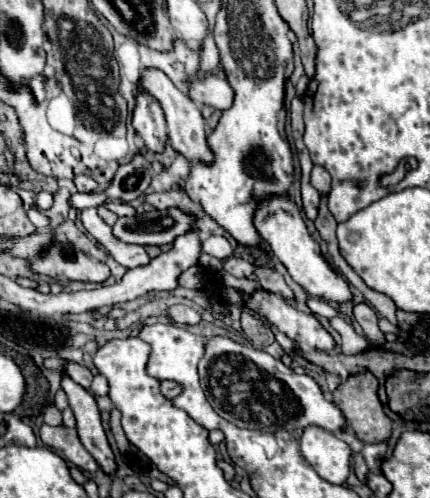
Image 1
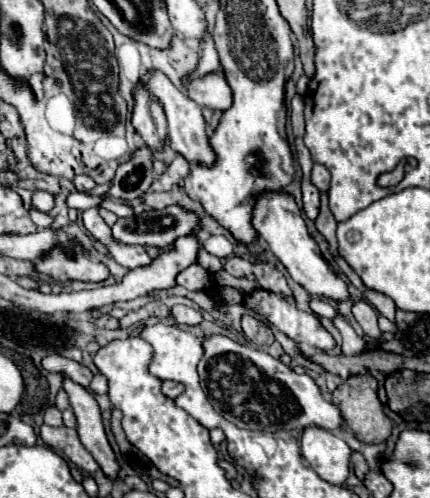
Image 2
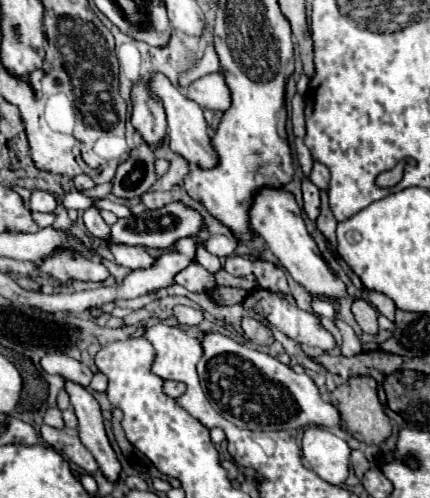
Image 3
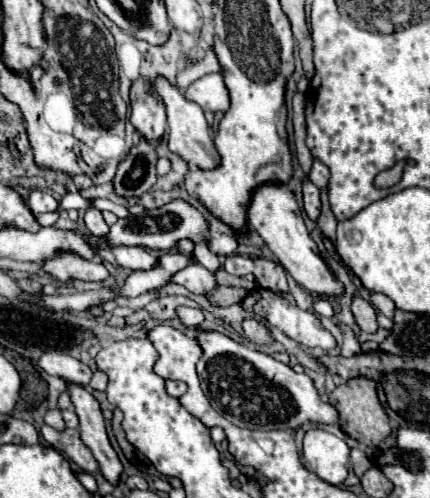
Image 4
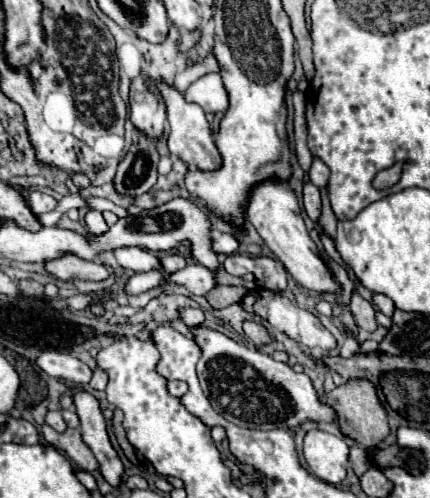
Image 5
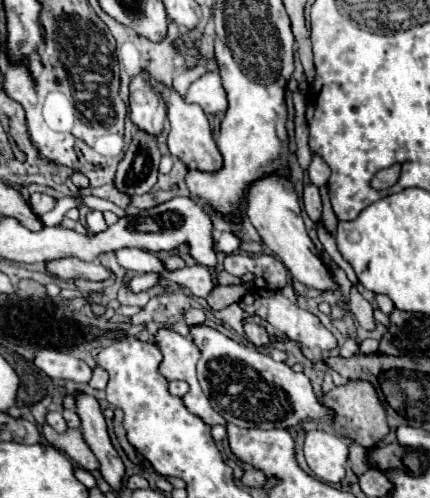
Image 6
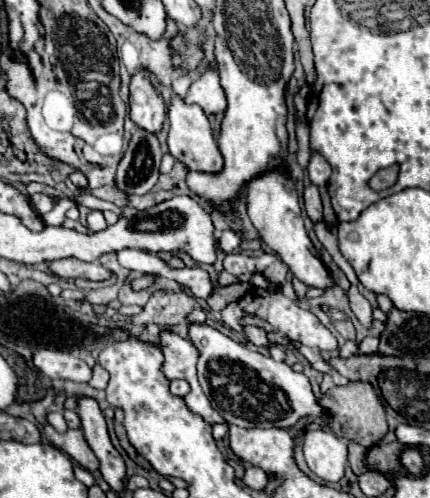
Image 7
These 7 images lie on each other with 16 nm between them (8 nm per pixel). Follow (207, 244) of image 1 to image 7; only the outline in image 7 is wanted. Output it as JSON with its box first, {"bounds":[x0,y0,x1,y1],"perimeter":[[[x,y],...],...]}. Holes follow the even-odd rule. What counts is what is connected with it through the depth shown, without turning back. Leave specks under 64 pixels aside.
{"bounds":[218,230,242,252],"perimeter":[[[224,230],[222,234],[220,234],[220,240],[218,240],[218,248],[222,248],[222,250],[226,250],[226,252],[230,252],[232,248],[236,248],[238,246],[238,242],[242,242],[242,232],[238,232],[238,230]]]}

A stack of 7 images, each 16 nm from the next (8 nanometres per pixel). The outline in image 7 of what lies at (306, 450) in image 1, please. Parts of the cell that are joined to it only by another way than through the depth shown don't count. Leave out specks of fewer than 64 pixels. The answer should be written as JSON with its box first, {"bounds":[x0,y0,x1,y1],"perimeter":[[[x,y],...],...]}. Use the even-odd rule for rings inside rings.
{"bounds":[304,430,346,482],"perimeter":[[[308,430],[304,438],[304,456],[308,468],[324,482],[338,482],[346,468],[346,444],[326,430]]]}

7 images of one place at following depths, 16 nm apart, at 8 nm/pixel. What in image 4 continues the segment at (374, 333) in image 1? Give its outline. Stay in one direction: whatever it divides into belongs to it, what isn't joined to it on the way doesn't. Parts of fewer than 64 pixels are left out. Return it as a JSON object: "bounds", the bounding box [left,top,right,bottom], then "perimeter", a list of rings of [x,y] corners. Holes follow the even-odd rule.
{"bounds":[352,296,378,332],"perimeter":[[[354,296],[352,298],[352,314],[354,314],[354,318],[356,318],[356,322],[358,322],[358,326],[362,328],[362,330],[366,330],[366,332],[376,332],[376,328],[378,328],[378,322],[376,322],[376,310],[374,310],[374,306],[368,302],[368,300],[364,300],[362,296]]]}

